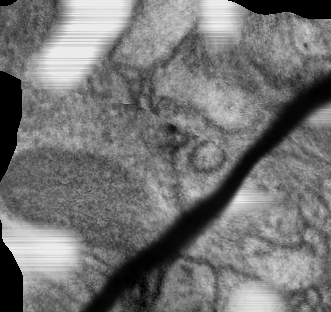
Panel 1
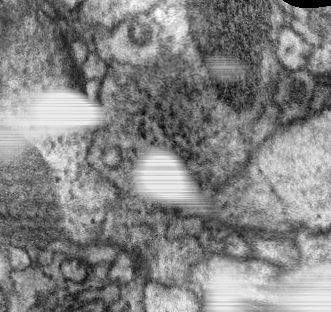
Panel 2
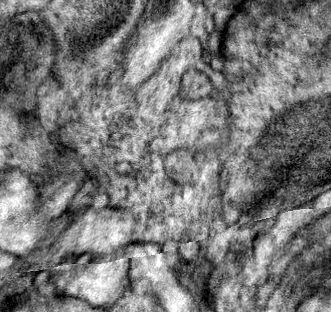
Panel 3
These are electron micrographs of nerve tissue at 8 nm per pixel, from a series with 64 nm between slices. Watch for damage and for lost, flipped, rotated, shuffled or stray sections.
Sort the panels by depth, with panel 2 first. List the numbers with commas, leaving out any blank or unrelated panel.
2, 3, 1

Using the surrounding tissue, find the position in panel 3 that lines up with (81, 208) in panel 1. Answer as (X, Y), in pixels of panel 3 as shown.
(329, 149)

